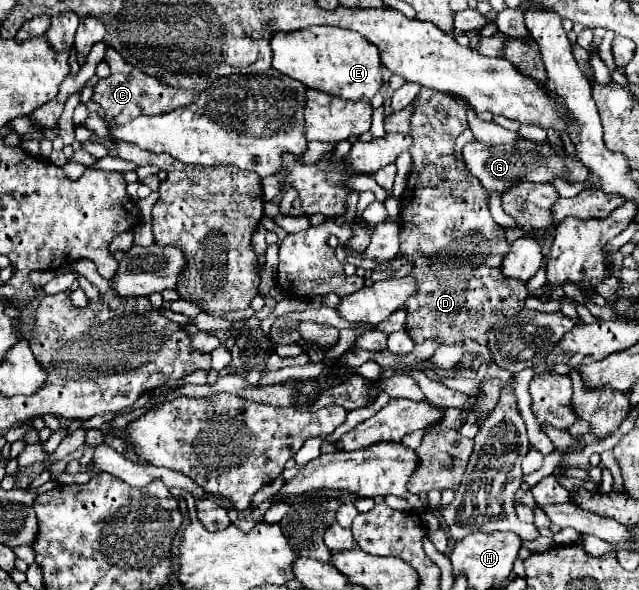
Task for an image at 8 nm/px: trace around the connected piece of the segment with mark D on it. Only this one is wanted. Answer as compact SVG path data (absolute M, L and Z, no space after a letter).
M422 87L418 97L412 101L412 107L410 133L416 135L416 143L410 151L414 165L400 197L400 259L382 269L398 269L406 263L414 265L412 277L416 279L418 289L406 302L406 331L416 343L438 337L442 339L442 345L456 345L466 337L472 337L480 345L486 345L486 335L498 321L514 317L524 309L528 297L526 283L502 275L502 259L508 255L510 243L504 237L504 229L496 225L490 215L488 191L476 183L474 175L454 155L454 139L468 129L464 103L456 103L450 93L428 91Z

